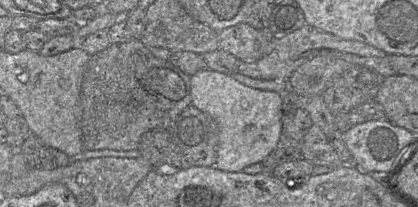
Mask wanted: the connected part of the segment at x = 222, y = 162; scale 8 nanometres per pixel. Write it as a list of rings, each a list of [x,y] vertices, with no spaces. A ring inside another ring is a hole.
[[[210,69],[190,76],[190,92],[191,105],[209,115],[218,126],[217,169],[241,172],[272,154],[282,135],[282,94],[245,86],[232,75]]]

